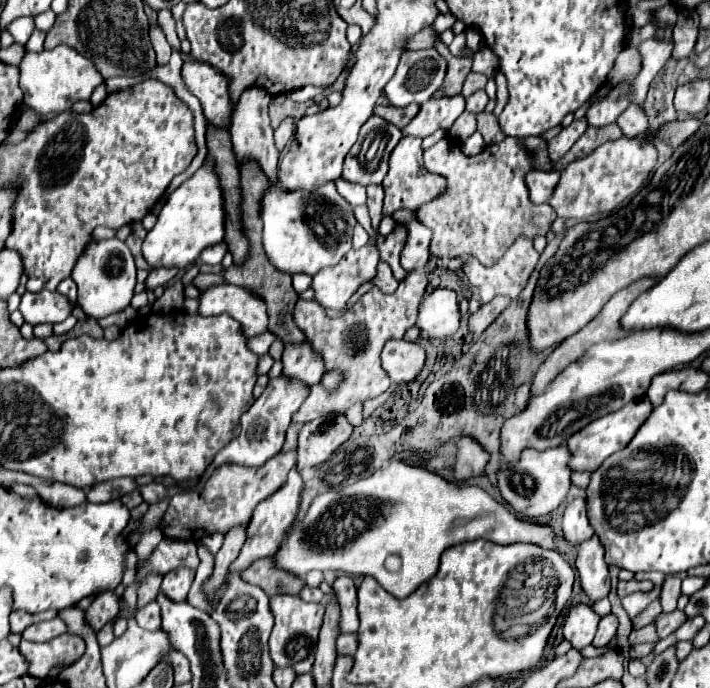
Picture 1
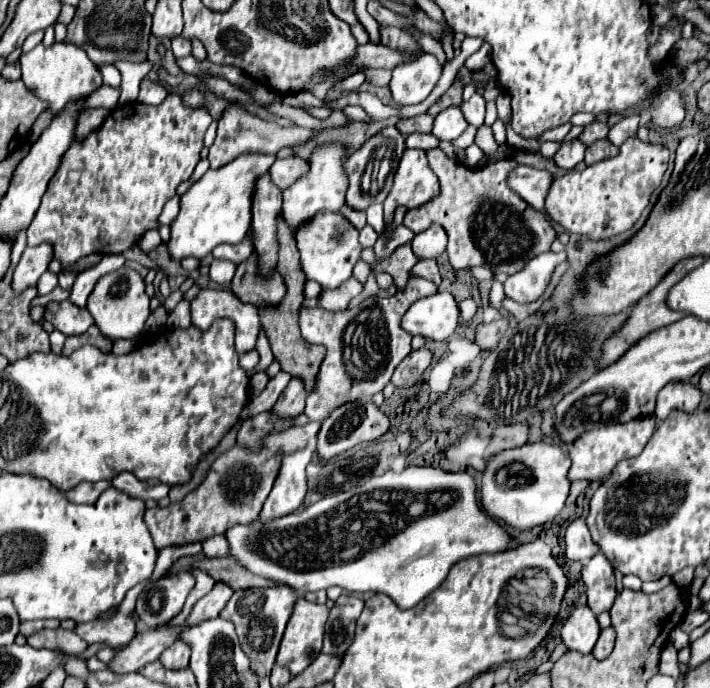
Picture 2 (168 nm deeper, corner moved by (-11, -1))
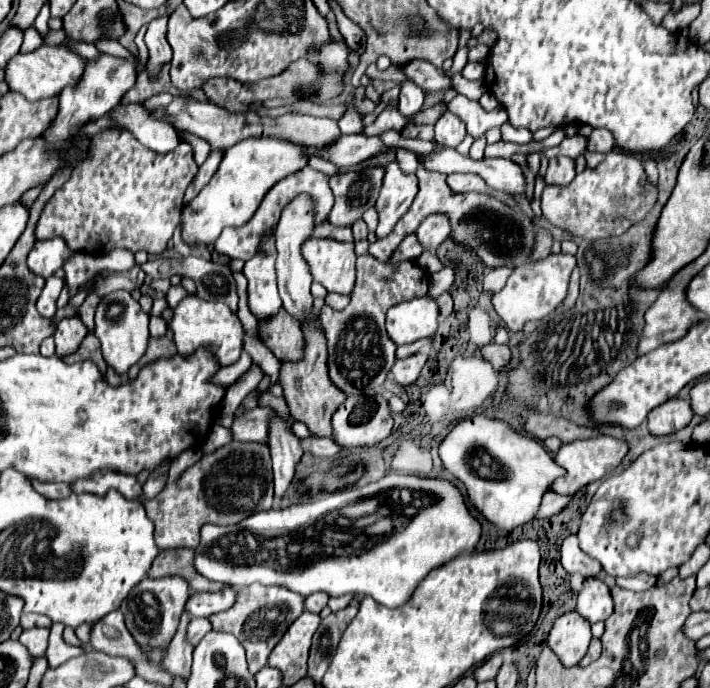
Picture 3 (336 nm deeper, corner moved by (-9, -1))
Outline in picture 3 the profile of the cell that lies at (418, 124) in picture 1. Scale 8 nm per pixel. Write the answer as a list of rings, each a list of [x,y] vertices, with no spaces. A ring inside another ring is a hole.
[[[446,111],[436,123],[436,141],[446,147],[456,147],[466,135],[466,125],[454,113]]]

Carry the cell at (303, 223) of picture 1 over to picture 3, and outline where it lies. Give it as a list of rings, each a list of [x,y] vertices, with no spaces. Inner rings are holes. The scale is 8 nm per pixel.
[[[314,239],[302,247],[302,255],[310,265],[312,279],[328,291],[350,293],[354,287],[356,253],[354,243],[338,243],[336,239]]]

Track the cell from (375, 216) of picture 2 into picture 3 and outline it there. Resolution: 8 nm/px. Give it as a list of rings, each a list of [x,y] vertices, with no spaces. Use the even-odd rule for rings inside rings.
[[[372,207],[372,209],[368,209],[366,213],[364,213],[364,217],[362,217],[364,221],[366,221],[366,225],[368,225],[368,231],[370,231],[370,235],[368,235],[368,241],[372,243],[376,237],[374,237],[374,231],[376,231],[376,225],[378,225],[378,211]]]

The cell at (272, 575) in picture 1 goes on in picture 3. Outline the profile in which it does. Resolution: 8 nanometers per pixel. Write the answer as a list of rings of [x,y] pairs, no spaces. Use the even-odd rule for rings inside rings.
[[[168,549],[160,551],[152,563],[150,579],[160,579],[166,575],[180,575],[190,583],[190,591],[222,591],[224,583],[210,583],[204,575],[194,571],[194,551],[192,549]]]

